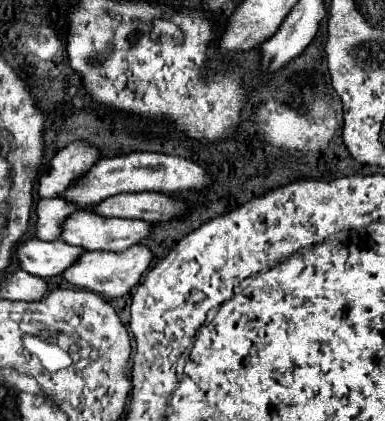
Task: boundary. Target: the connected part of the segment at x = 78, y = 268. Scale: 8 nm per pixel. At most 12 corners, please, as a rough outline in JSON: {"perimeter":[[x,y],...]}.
{"perimeter":[[146,246],[82,252],[62,272],[78,288],[118,298],[150,266]]}

